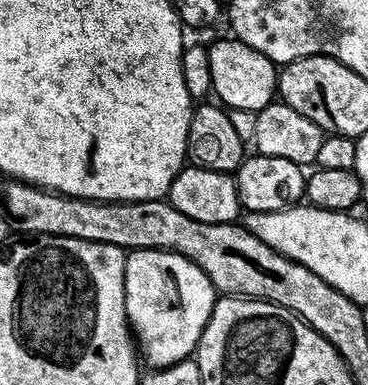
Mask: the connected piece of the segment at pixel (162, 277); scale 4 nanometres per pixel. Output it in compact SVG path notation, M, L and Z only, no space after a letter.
M133 250L125 264L125 308L134 341L148 367L172 366L199 349L201 332L217 301L215 285L185 256L172 250Z

